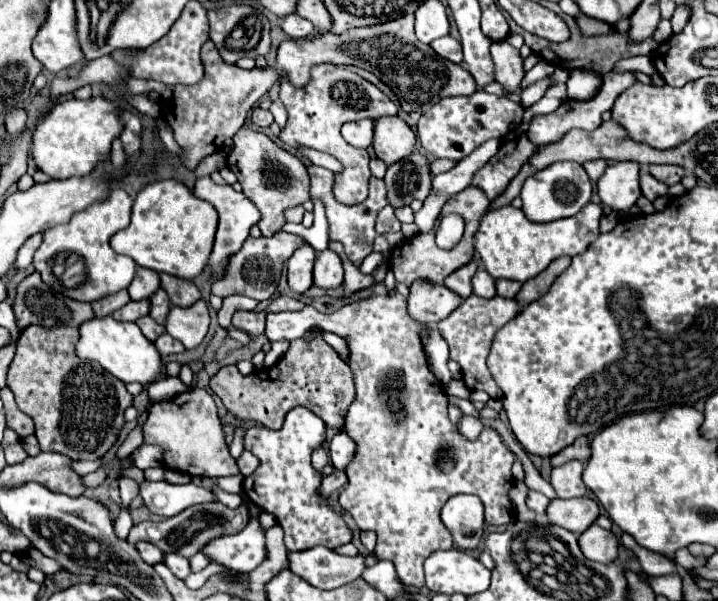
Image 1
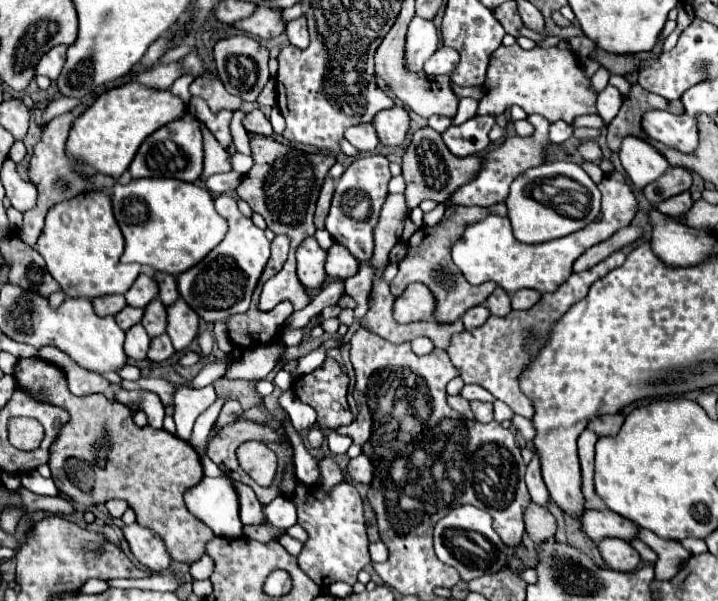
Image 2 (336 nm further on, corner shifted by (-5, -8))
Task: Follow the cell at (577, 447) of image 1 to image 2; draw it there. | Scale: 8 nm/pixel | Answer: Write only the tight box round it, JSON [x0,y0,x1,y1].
[588,414,624,438]

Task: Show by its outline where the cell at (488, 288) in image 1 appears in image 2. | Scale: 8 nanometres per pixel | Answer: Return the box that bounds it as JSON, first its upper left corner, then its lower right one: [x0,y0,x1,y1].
[484,288,512,316]

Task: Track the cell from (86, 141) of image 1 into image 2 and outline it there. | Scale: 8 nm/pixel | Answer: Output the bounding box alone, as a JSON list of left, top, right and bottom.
[66,84,186,178]

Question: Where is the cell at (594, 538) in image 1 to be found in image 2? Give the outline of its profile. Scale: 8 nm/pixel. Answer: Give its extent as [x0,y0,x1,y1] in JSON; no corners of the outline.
[598,538,640,572]

